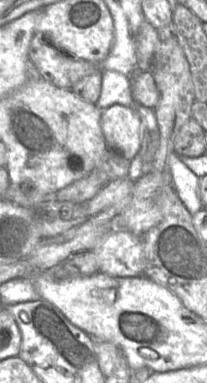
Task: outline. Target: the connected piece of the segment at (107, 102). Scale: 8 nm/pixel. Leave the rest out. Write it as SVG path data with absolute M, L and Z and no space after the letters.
M103 70L101 93L98 101L96 102L96 105L100 109L105 110L106 108L114 104L121 104L125 106L131 106L131 107L134 107L134 104L140 106L135 103L132 97L131 77L129 75L124 75L115 70Z

